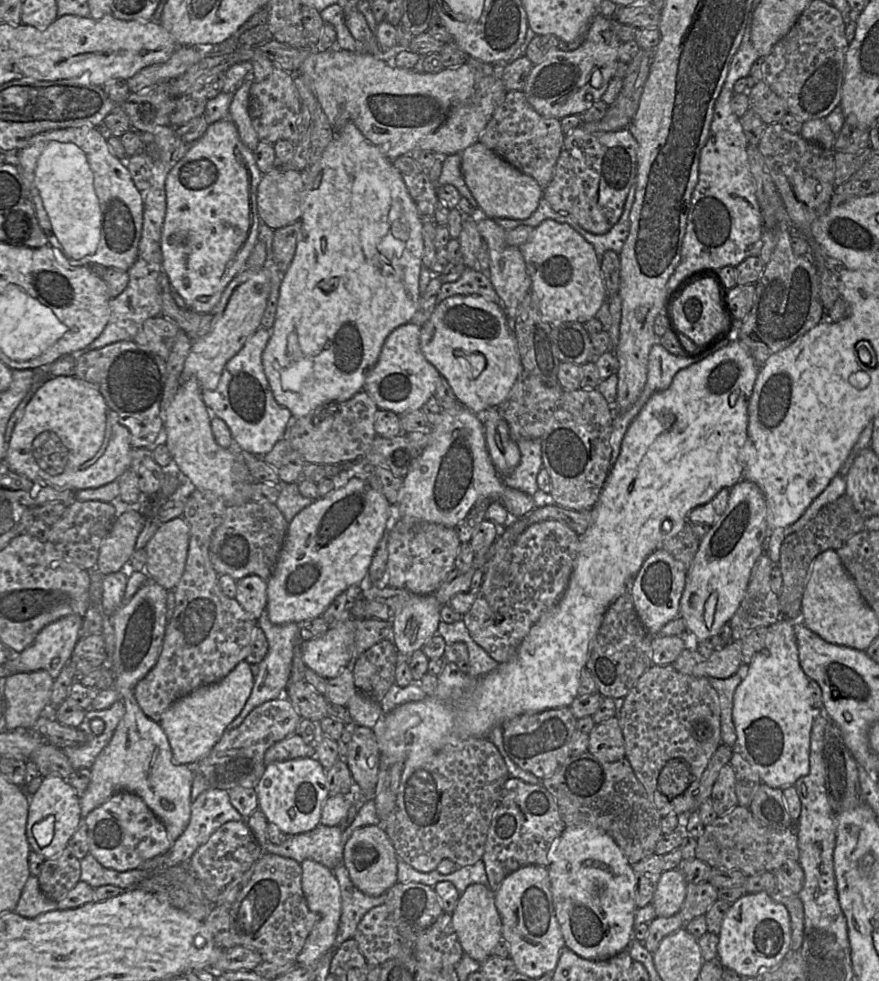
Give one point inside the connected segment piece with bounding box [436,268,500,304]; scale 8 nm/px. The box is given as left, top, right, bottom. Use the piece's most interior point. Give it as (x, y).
(471, 282)

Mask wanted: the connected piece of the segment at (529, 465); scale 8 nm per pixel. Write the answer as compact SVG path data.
M519 438L521 459L518 466L502 477L503 483L511 488L525 492L533 498L538 491L537 475L542 468L541 439Z

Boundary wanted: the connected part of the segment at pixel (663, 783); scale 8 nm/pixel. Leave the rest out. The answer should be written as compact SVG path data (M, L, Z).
M672 758L666 762L657 778L657 789L666 798L682 794L693 781L690 765L682 758Z

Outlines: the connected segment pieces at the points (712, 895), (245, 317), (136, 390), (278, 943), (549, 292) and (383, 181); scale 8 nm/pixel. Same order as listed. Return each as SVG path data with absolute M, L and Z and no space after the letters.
M709 882L688 884L680 915L685 923L697 916L704 915L712 904L718 900L718 889Z
M243 269L228 284L213 311L211 331L192 341L180 377L181 383L196 378L201 391L215 390L227 362L235 356L247 340L261 327L270 294L270 280L261 270Z
M133 340L118 341L118 342L114 342L112 344L106 345L102 348L97 348L97 349L89 350L89 351L83 351L77 354L75 357L76 357L76 364L74 369L74 376L83 381L88 382L101 393L107 405L117 414L118 422L122 426L128 429L132 448L151 448L158 441L162 439L163 418L161 414L161 400L164 394L164 386L166 382L166 361L164 359L140 347Z
M264 852L254 872L230 909L231 932L237 946L258 952L263 962L297 961L313 927L319 920L310 911L302 889L302 866L291 858Z
M551 219L533 229L528 240L519 246L531 277L531 293L537 300L542 318L550 324L579 322L596 317L608 294L594 247L569 224Z
M347 122L324 150L321 159L303 172L305 187L303 190L301 234L294 257L281 276L278 305L270 339L262 354L262 364L268 383L276 402L286 407L293 418L307 416L319 406L331 402L344 402L364 389L365 378L378 361L387 336L396 328L411 321L419 306L419 280L424 250L423 217L409 194L403 178L397 168L381 150L366 139L358 127Z

